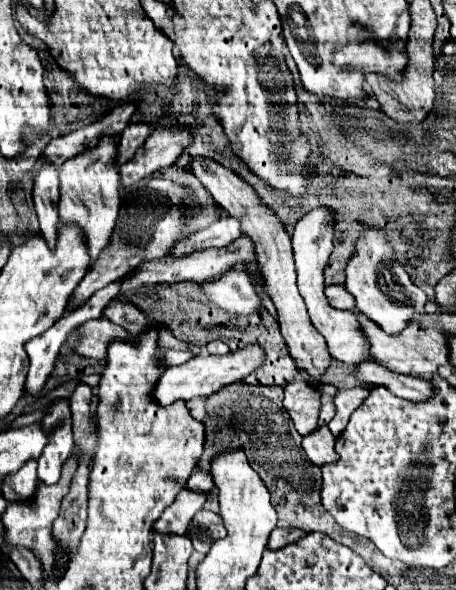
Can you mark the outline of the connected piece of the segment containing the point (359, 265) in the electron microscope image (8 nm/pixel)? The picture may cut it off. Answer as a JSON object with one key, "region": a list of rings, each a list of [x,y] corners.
{"region":[[[375,228],[367,230],[359,240],[357,254],[347,264],[345,288],[355,298],[355,310],[393,336],[403,332],[415,314],[423,314],[427,304],[427,294],[411,282],[403,266],[393,262],[391,246],[385,242],[383,232]]]}

